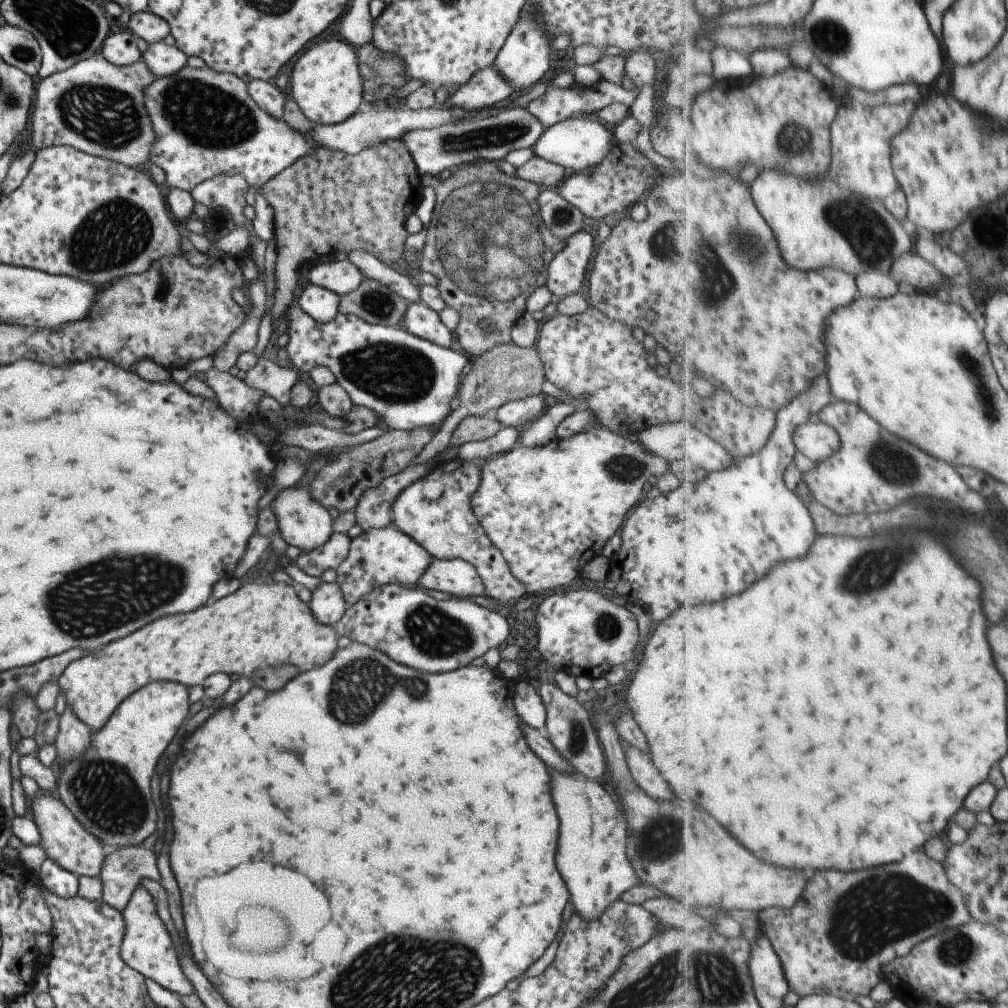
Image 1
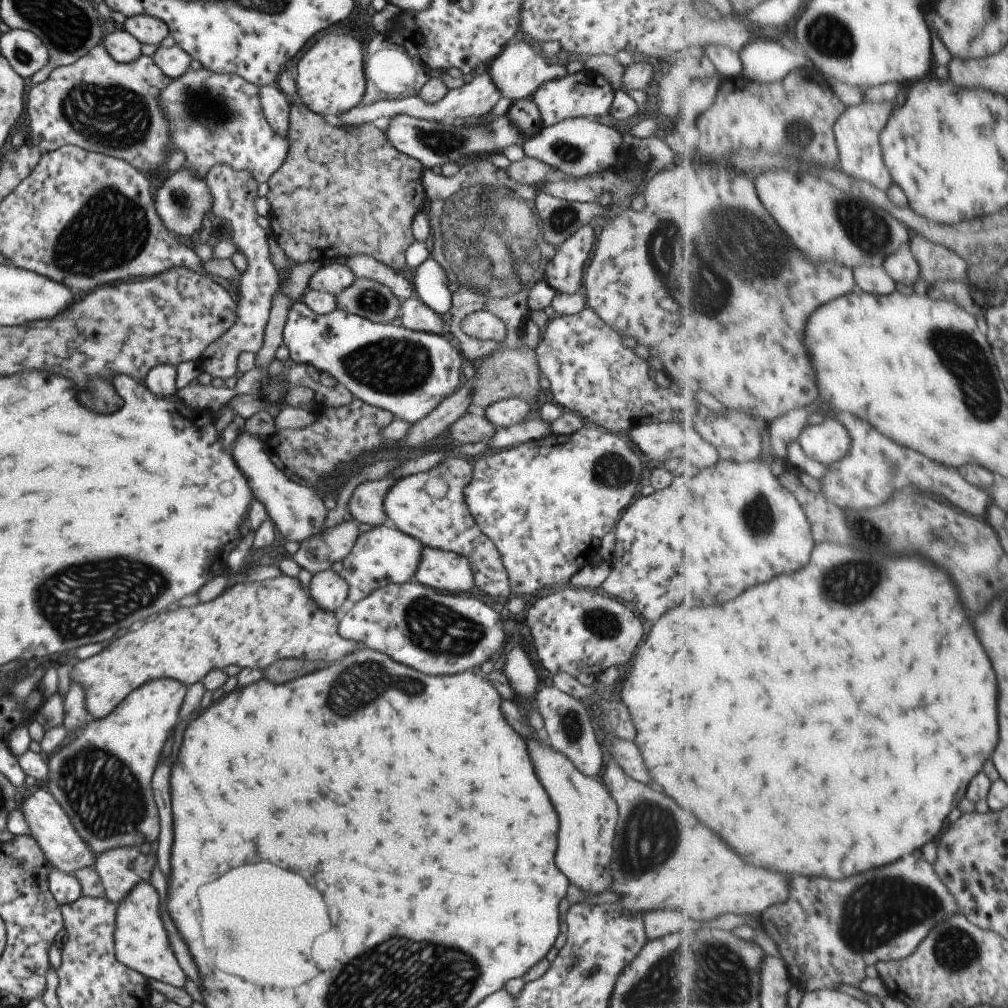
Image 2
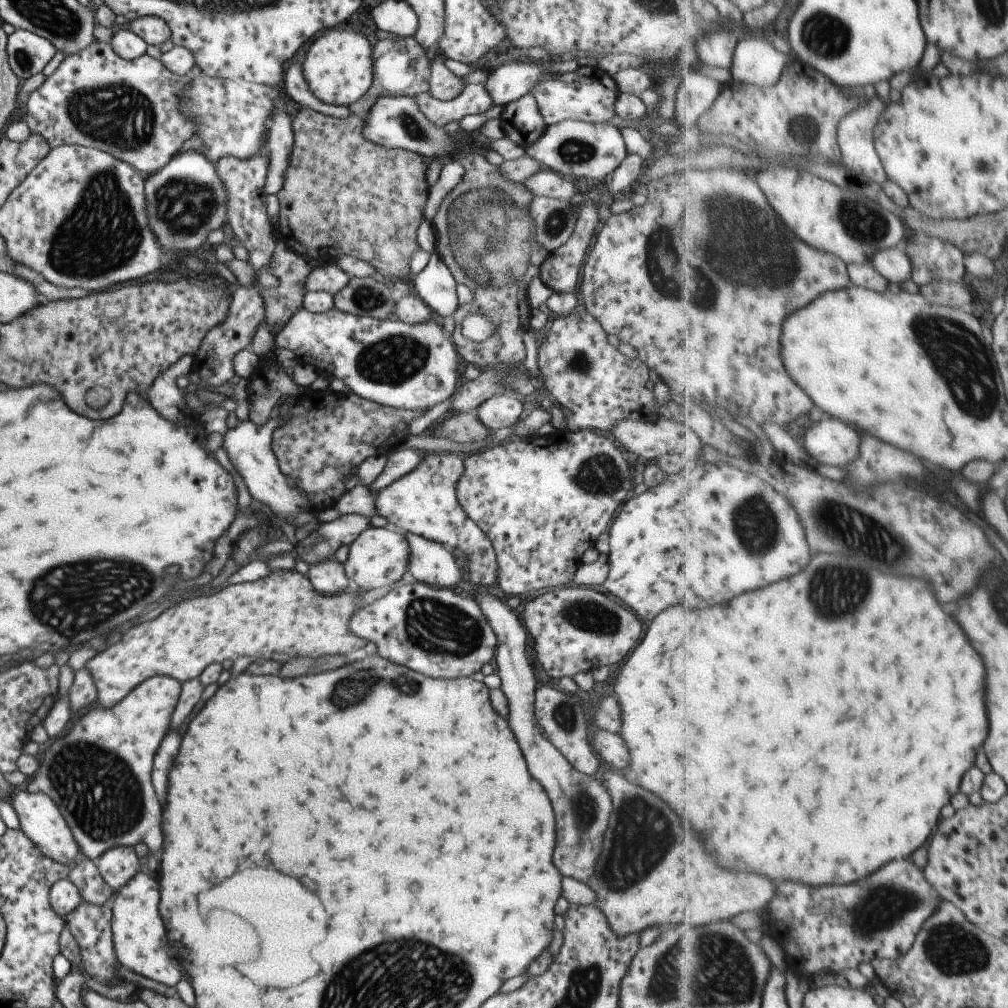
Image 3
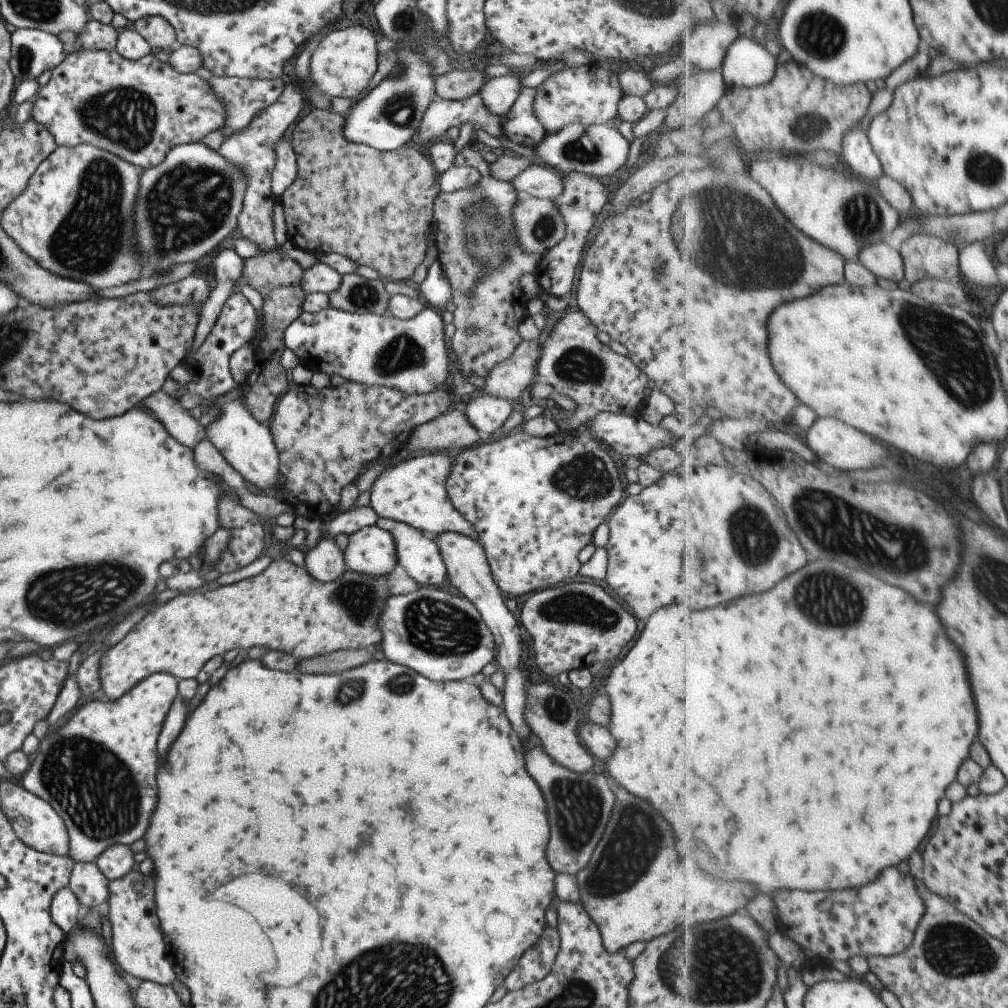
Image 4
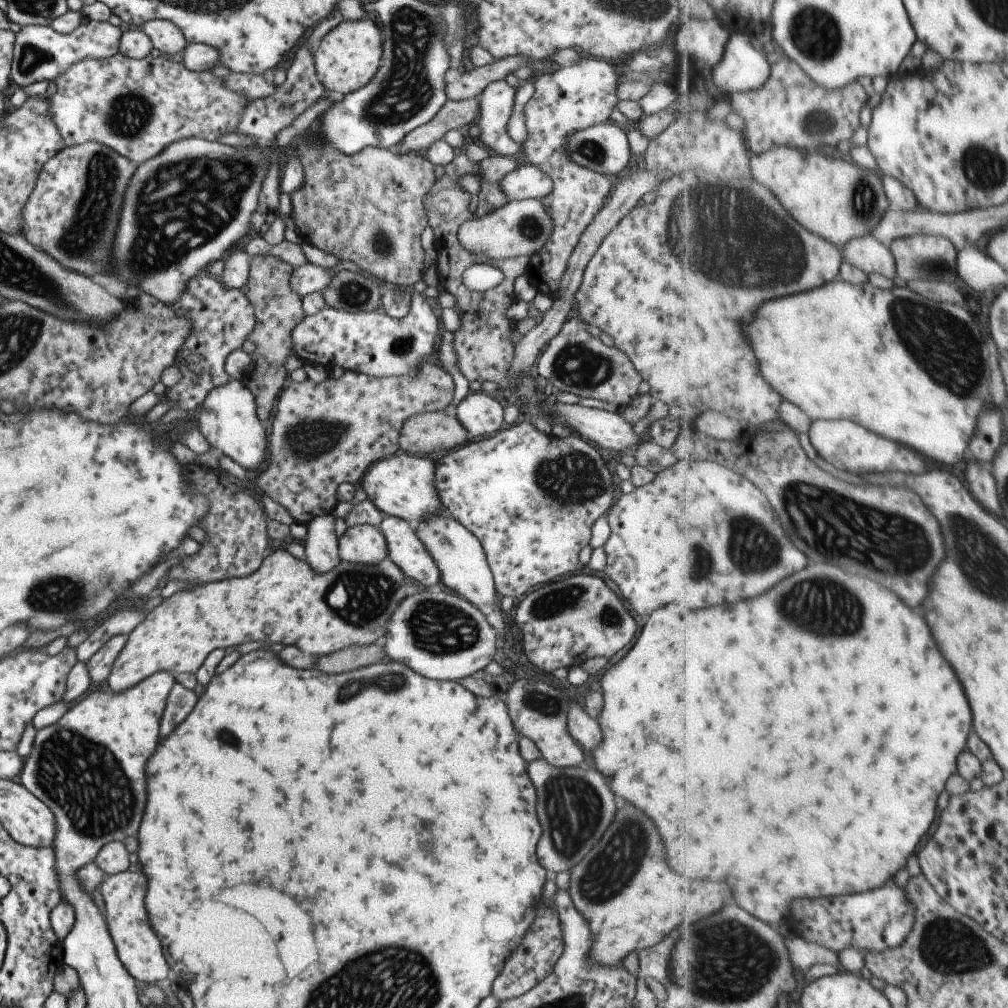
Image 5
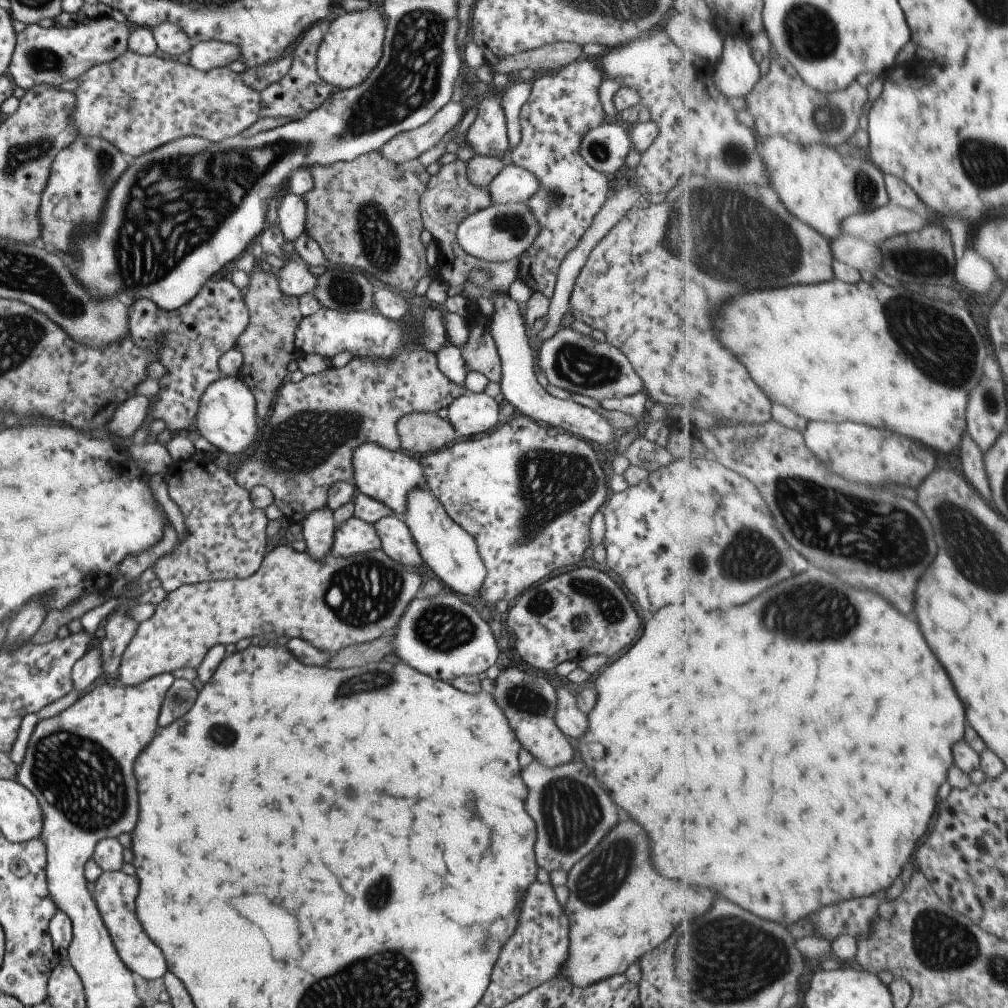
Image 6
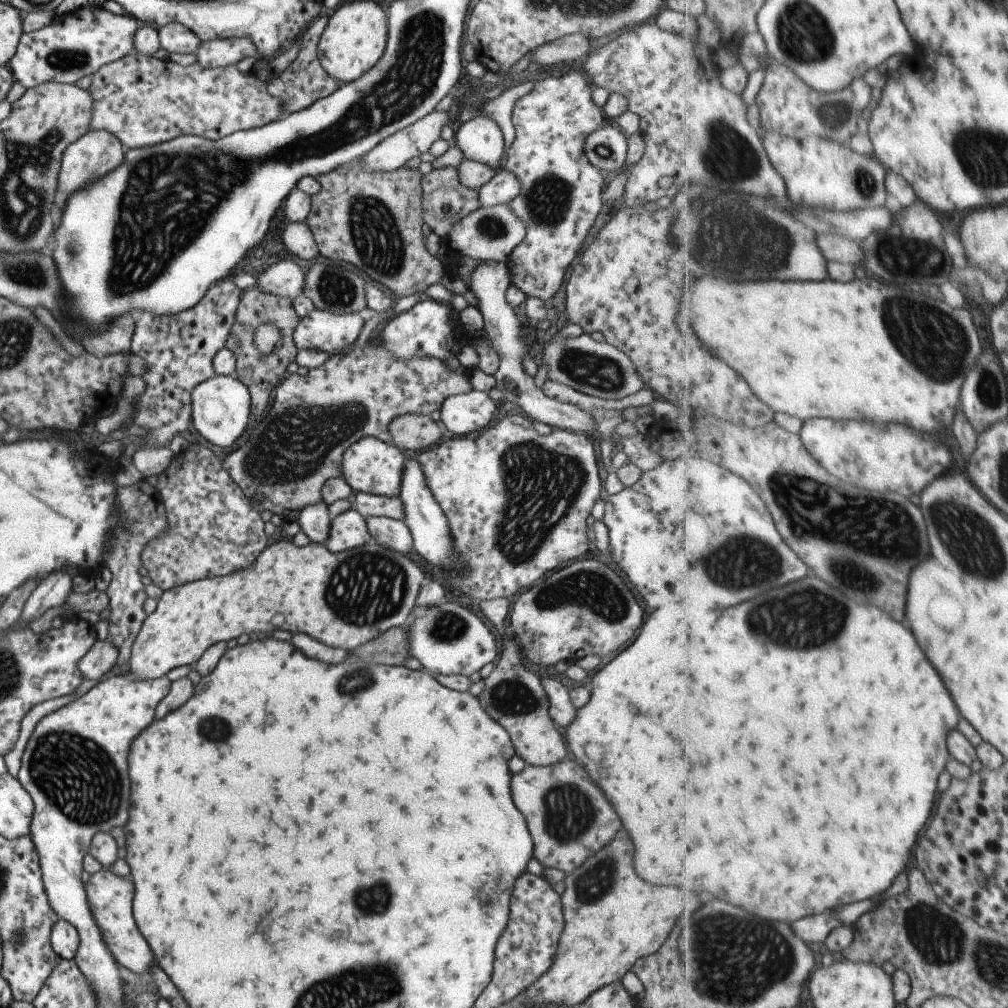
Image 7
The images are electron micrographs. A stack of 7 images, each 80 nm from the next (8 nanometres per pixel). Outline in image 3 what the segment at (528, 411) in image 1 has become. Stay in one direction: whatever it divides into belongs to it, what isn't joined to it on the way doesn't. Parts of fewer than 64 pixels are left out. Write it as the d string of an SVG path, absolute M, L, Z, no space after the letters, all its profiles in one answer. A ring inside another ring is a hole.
M511 393L490 396L476 406L476 417L489 432L505 428L521 416L522 406Z

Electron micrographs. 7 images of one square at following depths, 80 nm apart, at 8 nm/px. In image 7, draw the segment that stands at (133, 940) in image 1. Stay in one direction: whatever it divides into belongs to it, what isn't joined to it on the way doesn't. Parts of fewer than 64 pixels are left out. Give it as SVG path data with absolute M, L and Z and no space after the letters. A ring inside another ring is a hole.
M103 869L93 873L88 878L88 881L84 884L84 893L87 906L89 907L91 916L99 929L103 944L106 946L108 953L113 957L113 960L118 963L119 966L131 970L132 973L140 975L148 974L148 968L157 964L150 948L145 942L144 936L141 936L132 917L133 886L131 886L131 882L129 882L127 878L117 877L107 869Z

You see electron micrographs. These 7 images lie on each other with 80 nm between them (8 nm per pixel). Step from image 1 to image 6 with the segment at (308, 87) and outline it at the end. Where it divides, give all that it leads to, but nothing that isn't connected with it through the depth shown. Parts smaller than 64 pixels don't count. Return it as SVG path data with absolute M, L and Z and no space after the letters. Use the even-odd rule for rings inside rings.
M375 6L352 12L341 12L328 19L316 50L317 74L327 84L337 89L348 89L358 85L381 58L385 18Z

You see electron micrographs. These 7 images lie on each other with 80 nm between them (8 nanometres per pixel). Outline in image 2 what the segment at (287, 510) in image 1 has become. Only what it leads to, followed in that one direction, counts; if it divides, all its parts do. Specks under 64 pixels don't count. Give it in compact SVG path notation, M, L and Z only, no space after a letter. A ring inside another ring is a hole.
M247 431L241 432L233 442L231 456L235 460L235 466L245 474L245 482L253 492L255 500L263 504L267 516L283 538L299 543L325 530L320 528L327 512L322 498L319 498L311 487L295 484L285 474L281 474L281 470L271 464L269 456L265 454L265 446L257 435L250 435Z

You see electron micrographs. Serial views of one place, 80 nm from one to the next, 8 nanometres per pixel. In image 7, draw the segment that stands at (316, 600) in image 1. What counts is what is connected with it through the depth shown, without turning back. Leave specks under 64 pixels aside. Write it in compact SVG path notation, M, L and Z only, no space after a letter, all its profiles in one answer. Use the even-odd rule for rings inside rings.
M322 500L300 508L295 521L301 532L310 538L309 543L324 544L330 520L327 516L327 506Z

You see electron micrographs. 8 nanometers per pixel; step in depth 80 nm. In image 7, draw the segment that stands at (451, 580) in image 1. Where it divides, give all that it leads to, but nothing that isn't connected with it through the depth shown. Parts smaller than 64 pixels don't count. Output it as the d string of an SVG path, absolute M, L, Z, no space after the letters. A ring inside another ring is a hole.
M365 517L365 526L373 542L407 555L412 548L409 529L402 520L389 517Z

